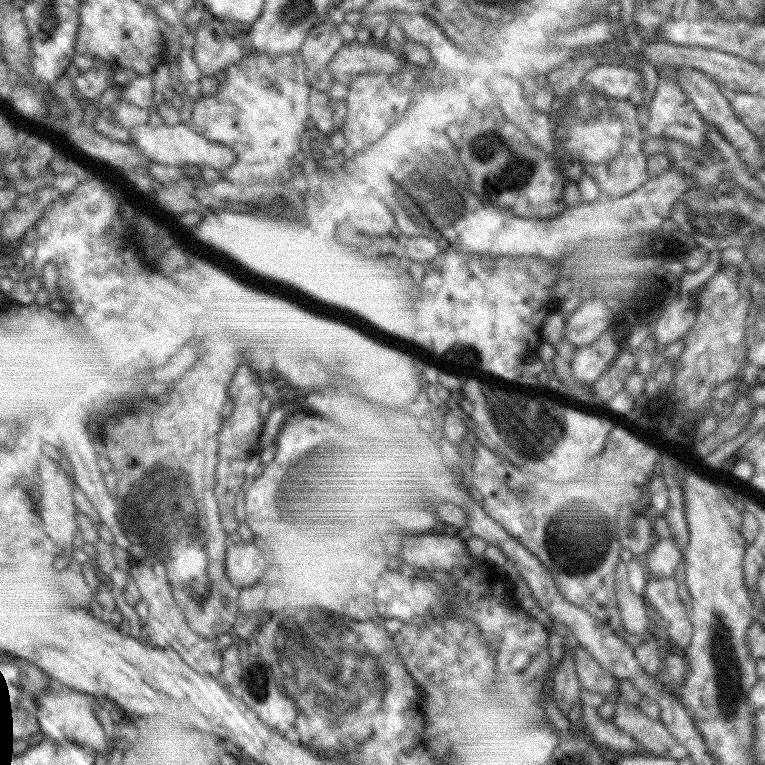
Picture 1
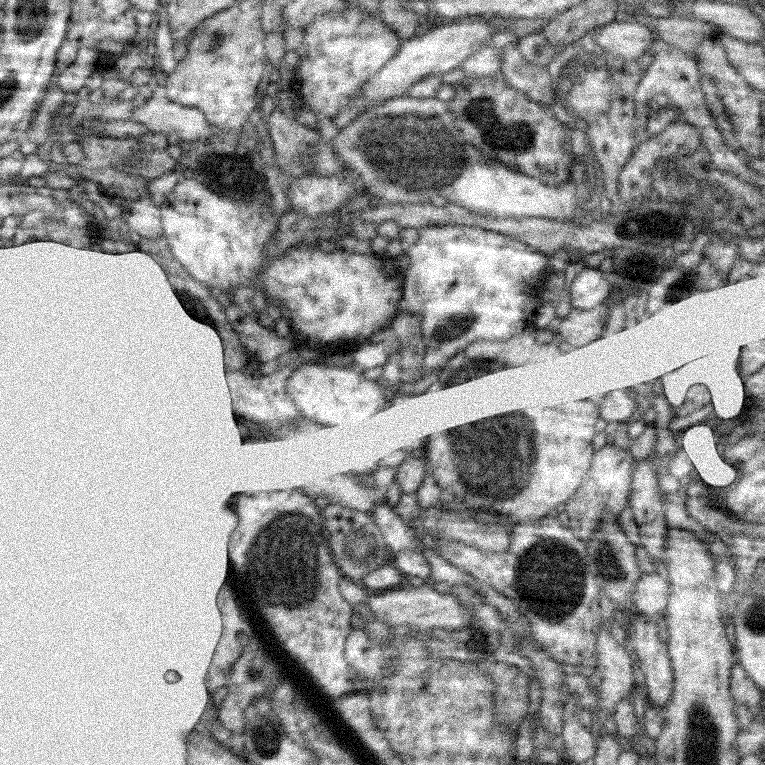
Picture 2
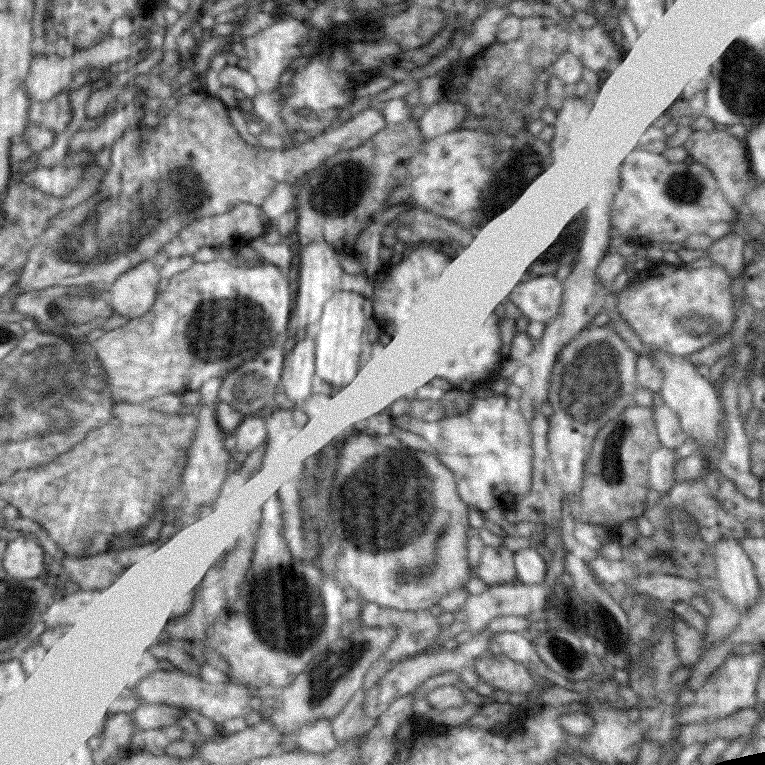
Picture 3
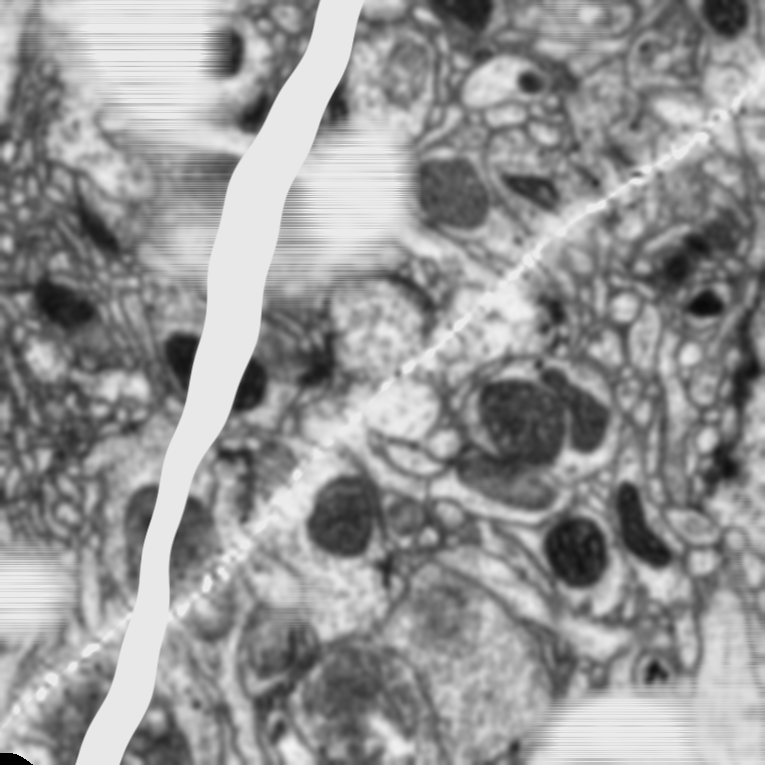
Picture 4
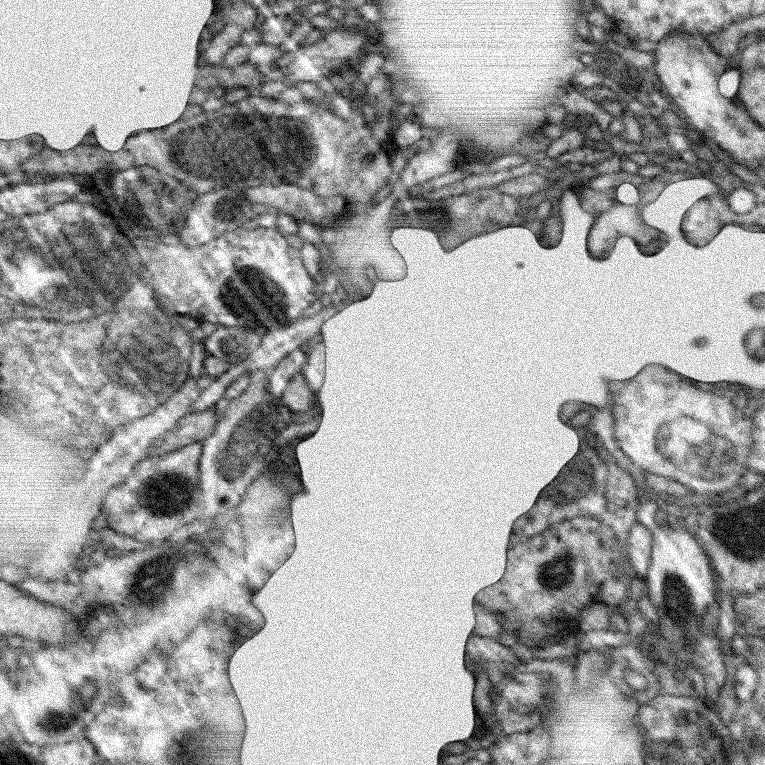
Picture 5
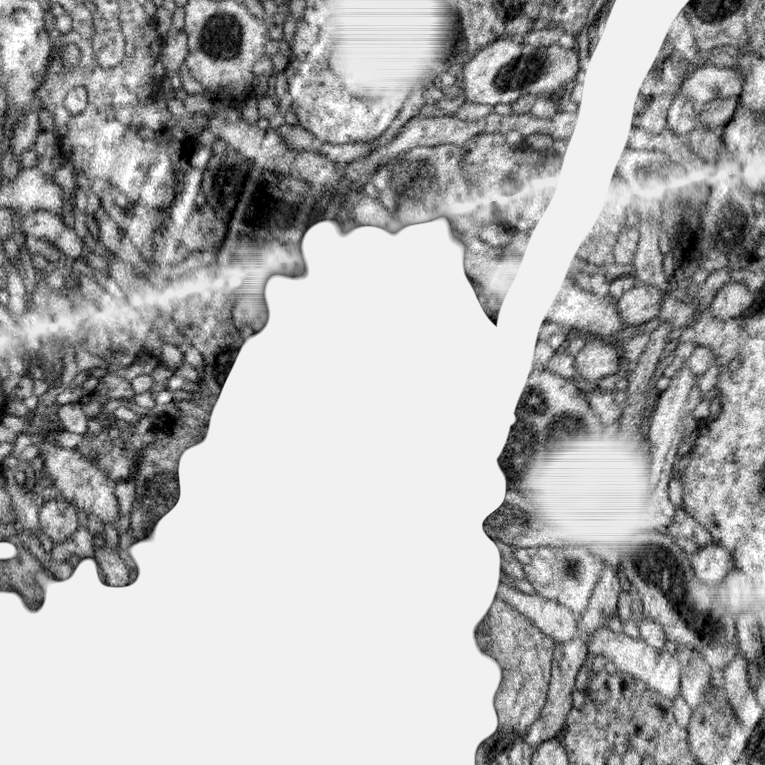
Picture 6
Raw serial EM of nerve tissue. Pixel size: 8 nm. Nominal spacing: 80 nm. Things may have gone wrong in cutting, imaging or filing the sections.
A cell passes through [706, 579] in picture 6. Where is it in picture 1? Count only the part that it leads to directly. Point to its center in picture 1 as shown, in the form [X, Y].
[661, 562]

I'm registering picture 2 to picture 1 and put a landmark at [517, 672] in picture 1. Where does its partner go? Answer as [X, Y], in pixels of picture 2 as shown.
[505, 722]

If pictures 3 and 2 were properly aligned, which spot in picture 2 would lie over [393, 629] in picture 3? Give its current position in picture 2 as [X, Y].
[598, 488]

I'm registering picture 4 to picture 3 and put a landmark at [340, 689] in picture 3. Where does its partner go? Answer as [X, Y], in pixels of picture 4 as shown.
[654, 529]

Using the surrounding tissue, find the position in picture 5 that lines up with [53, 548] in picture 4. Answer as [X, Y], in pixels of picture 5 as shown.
[281, 41]

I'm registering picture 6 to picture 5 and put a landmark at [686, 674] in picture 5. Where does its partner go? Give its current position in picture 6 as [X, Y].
[561, 56]

